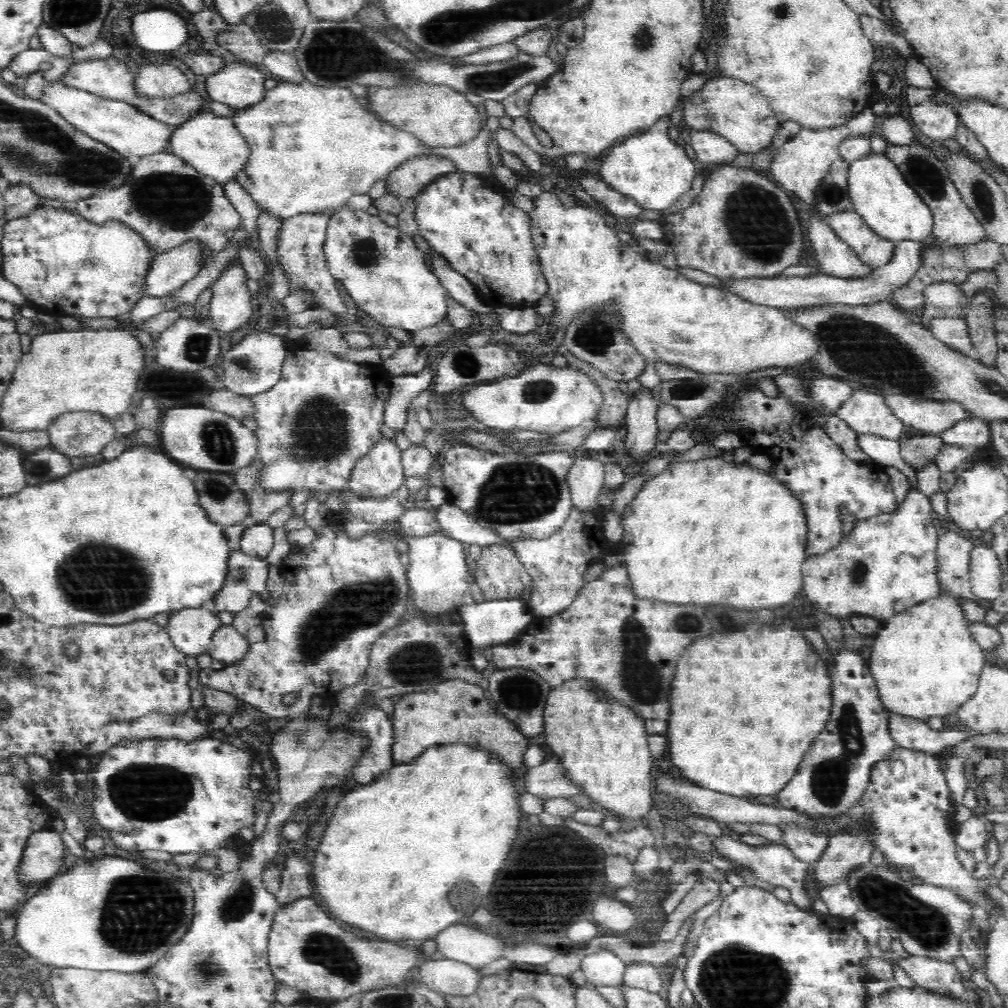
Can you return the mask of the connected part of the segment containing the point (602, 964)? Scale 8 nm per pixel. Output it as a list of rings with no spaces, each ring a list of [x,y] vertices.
[[[600,949],[589,950],[580,960],[580,971],[584,973],[590,985],[621,986],[627,965],[612,951]]]

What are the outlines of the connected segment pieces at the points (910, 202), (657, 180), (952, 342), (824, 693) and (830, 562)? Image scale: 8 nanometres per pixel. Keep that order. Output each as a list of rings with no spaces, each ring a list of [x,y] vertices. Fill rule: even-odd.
[[[867,154],[850,163],[849,191],[855,211],[861,214],[866,224],[880,236],[893,240],[923,242],[931,238],[933,212],[922,197],[907,183],[900,168],[885,154]]]
[[[650,130],[646,134],[634,134],[624,139],[619,145],[612,146],[602,156],[603,163],[596,172],[614,190],[632,198],[640,210],[664,210],[672,206],[682,194],[692,190],[692,182],[696,178],[696,160],[692,160],[679,143],[675,143],[662,130]]]
[[[934,318],[931,320],[929,330],[938,340],[964,352],[966,355],[975,348],[964,319]]]
[[[787,620],[786,622],[780,622],[780,624],[750,622],[738,632],[728,632],[728,634],[714,632],[710,636],[704,636],[704,638],[696,640],[694,644],[690,644],[677,664],[678,668],[676,668],[670,695],[671,713],[666,735],[669,740],[671,761],[674,766],[680,769],[684,778],[698,787],[735,797],[772,795],[784,788],[792,776],[796,775],[800,763],[804,760],[804,755],[810,748],[810,744],[824,730],[833,707],[832,679],[830,678],[830,672],[828,672],[828,664],[826,664],[826,660],[820,658],[820,654],[814,650],[814,646],[808,642],[804,633],[798,630],[798,626]]]
[[[910,488],[902,504],[894,510],[880,512],[854,523],[849,534],[838,540],[838,544],[826,552],[808,556],[801,566],[802,592],[812,602],[815,611],[820,611],[840,622],[859,619],[874,619],[884,624],[888,619],[917,604],[938,596],[939,562],[937,555],[937,533],[932,525],[933,515],[929,498],[919,490]]]

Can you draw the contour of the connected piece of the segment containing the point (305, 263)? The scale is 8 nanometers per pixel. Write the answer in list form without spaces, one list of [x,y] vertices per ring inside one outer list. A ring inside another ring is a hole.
[[[329,211],[310,212],[283,219],[279,257],[287,275],[291,278],[291,286],[296,286],[296,284],[307,286],[308,291],[314,293],[320,301],[320,308],[342,315],[346,312],[347,307],[339,296],[336,281],[332,279],[332,275],[326,269],[324,253],[322,253],[329,215]]]

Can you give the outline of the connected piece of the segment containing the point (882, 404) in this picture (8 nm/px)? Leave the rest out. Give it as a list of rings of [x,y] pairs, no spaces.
[[[853,388],[852,396],[837,412],[858,433],[872,434],[885,439],[898,440],[904,423],[888,406],[887,397],[870,388]]]

